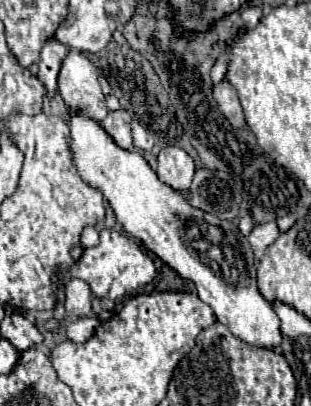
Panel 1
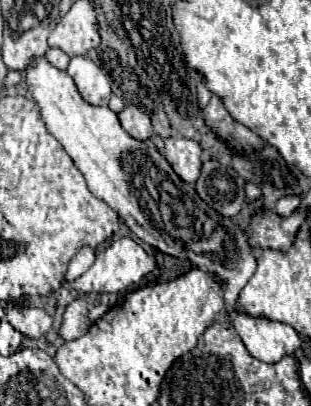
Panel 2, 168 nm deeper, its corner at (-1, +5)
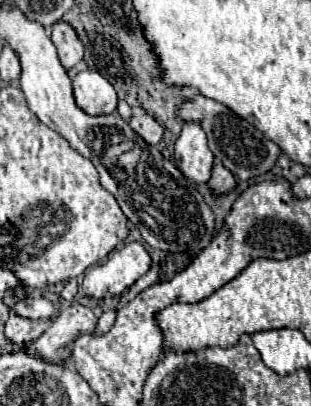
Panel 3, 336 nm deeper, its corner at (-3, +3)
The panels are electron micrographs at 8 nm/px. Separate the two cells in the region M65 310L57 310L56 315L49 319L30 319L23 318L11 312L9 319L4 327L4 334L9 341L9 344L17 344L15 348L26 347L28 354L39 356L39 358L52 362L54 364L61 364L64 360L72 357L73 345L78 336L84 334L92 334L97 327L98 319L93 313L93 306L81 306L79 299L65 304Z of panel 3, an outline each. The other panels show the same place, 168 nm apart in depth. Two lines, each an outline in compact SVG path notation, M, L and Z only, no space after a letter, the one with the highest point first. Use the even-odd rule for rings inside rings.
M79 299L65 304L65 310L57 310L51 326L33 342L26 345L28 354L61 364L72 357L73 345L78 336L92 334L97 327L98 319L93 313L93 306L81 306Z
M12 311L9 319L7 319L7 323L5 324L4 334L11 346L13 342L13 344L17 344L13 347L23 348L26 347L29 342L33 342L33 340L39 338L39 336L41 336L41 334L51 326L52 319L53 318L23 318L23 316L19 316Z

